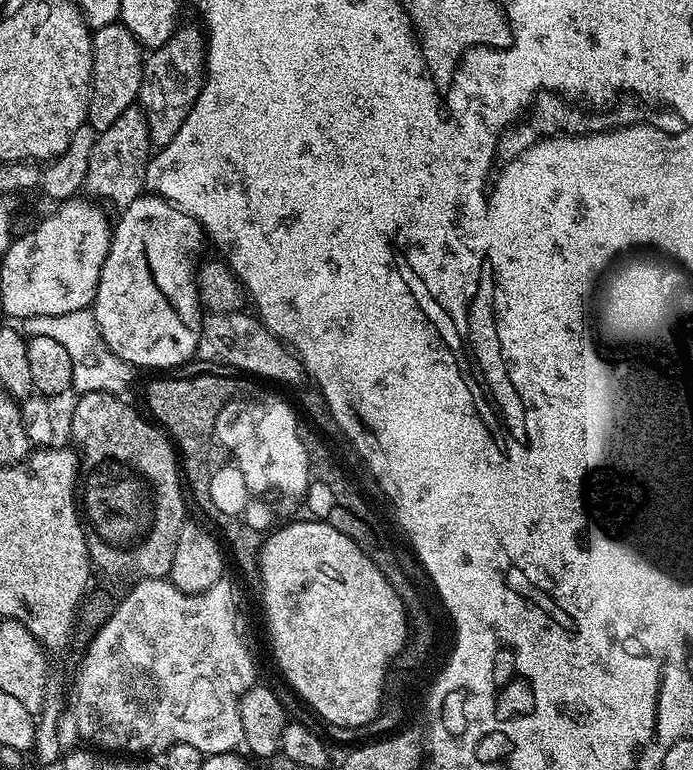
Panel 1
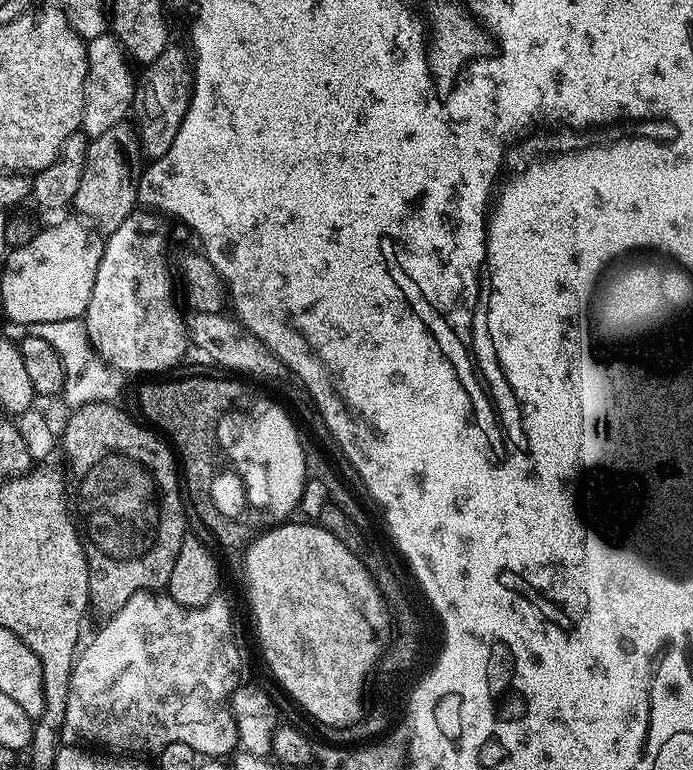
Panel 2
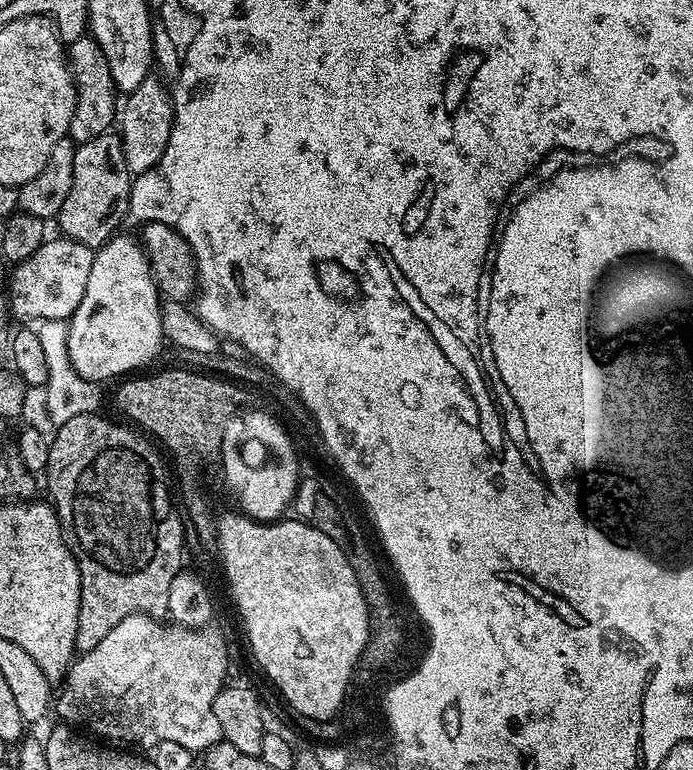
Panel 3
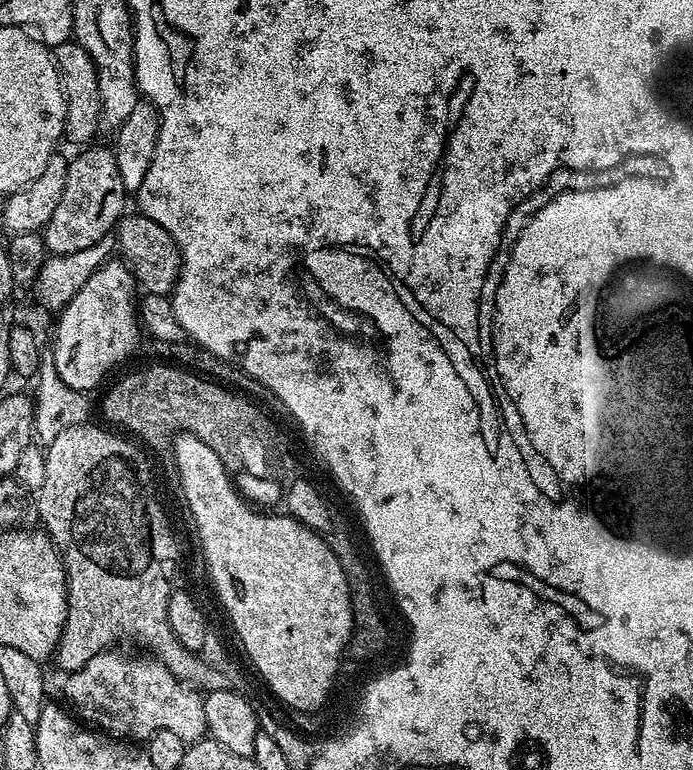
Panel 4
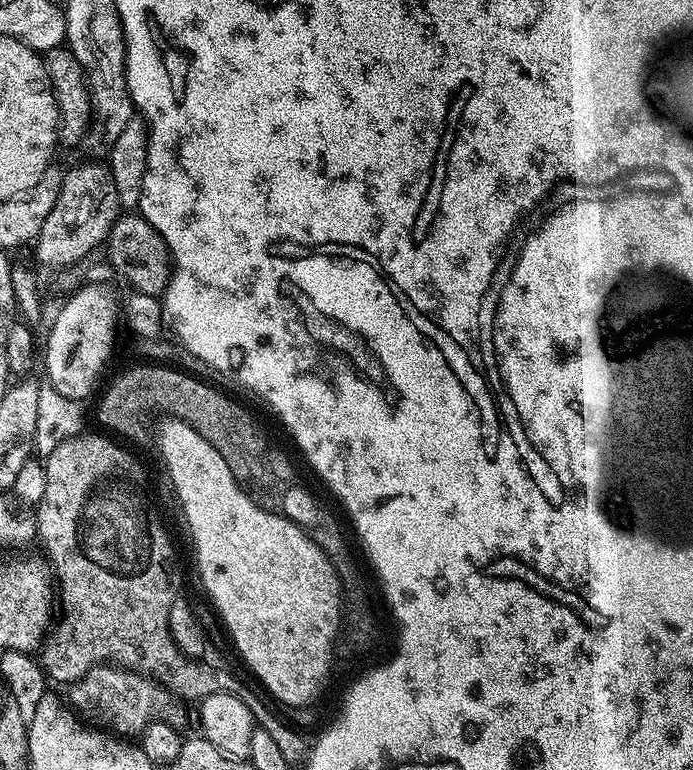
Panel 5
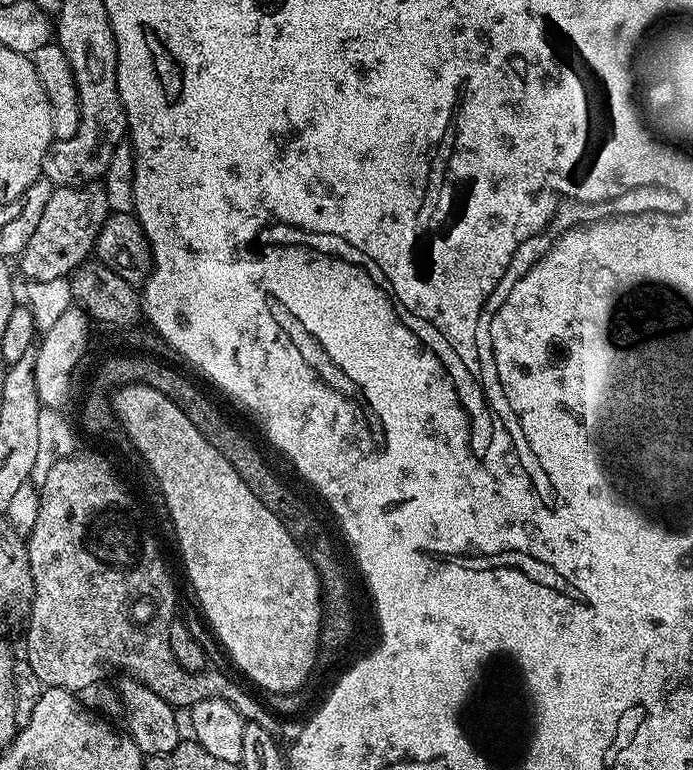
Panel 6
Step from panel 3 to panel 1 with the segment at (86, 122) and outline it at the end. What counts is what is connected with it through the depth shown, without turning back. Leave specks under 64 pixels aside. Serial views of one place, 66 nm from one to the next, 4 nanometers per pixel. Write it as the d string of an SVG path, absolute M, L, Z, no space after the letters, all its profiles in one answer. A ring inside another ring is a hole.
M117 22L92 32L92 94L88 98L87 123L97 134L105 132L118 114L137 103L145 59L140 41L123 24Z

